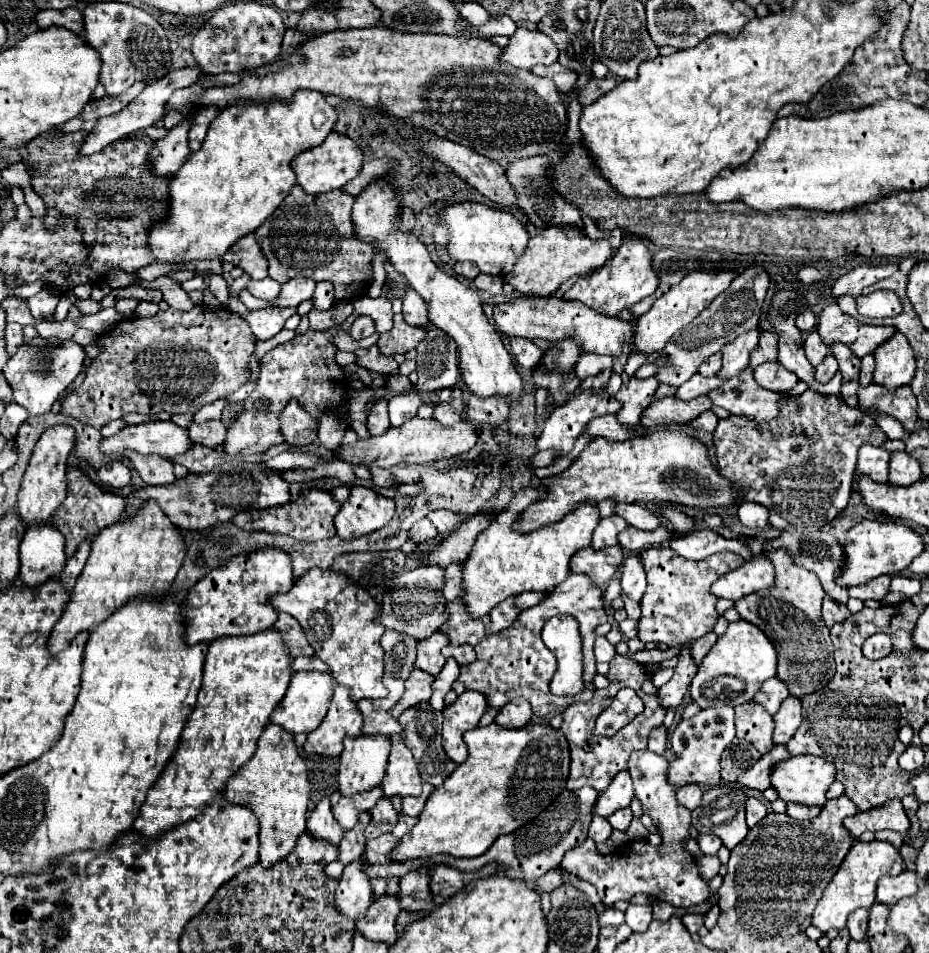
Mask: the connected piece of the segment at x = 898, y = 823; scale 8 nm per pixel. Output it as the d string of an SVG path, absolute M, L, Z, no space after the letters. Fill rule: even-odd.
M892 799L876 809L860 811L852 817L846 817L844 827L852 833L854 839L858 839L864 831L880 831L880 829L898 831L904 835L910 829L910 819L902 807L902 801Z

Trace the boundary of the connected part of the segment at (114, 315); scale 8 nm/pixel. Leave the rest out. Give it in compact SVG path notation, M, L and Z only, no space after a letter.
M108 307L108 309L102 309L98 311L96 315L84 315L78 325L80 327L86 327L86 329L92 329L96 333L106 333L108 327L112 327L114 323L118 323L122 319L122 315L116 311L116 307Z

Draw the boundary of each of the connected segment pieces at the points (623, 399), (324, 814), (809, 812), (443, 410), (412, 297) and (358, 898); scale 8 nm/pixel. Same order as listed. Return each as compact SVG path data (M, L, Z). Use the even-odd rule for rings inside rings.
M634 375L626 383L622 383L616 395L616 399L622 403L622 409L616 413L618 421L628 427L636 427L640 423L642 411L652 403L658 385L660 383L654 377L636 379Z
M324 797L312 811L312 815L308 819L308 833L316 839L340 843L344 829L340 829L340 825L336 825L336 817L332 817L332 805L330 805L328 797Z
M788 803L788 811L790 817L794 819L812 819L820 813L820 807L808 807L808 805L796 805L796 803Z
M448 399L434 407L432 417L444 425L454 425L456 421L462 419L462 411L464 411L464 403L460 399Z
M406 289L402 301L404 301L402 315L404 315L404 321L408 325L416 325L416 327L428 327L430 325L430 321L426 317L426 305L414 289Z
M364 857L360 861L354 861L352 865L346 865L336 891L336 905L340 913L344 913L350 919L364 915L368 905L372 903L372 885L364 867Z

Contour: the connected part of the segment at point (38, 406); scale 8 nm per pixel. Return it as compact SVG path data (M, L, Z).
M36 335L34 339L20 345L20 351L16 351L10 357L2 373L6 375L6 381L14 391L14 401L24 409L28 409L30 415L42 415L52 409L58 395L66 391L66 387L76 379L84 359L86 359L86 349L78 345L74 339L58 341Z

